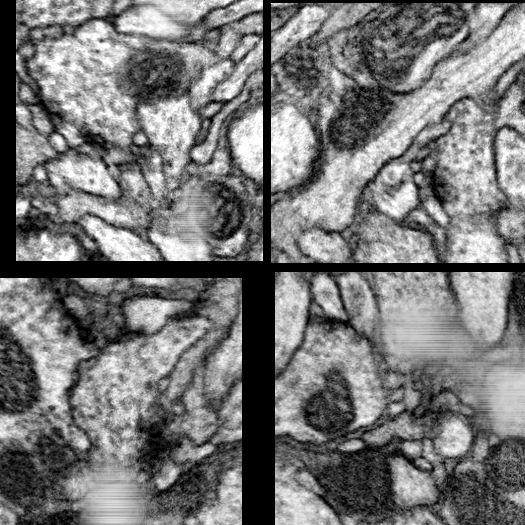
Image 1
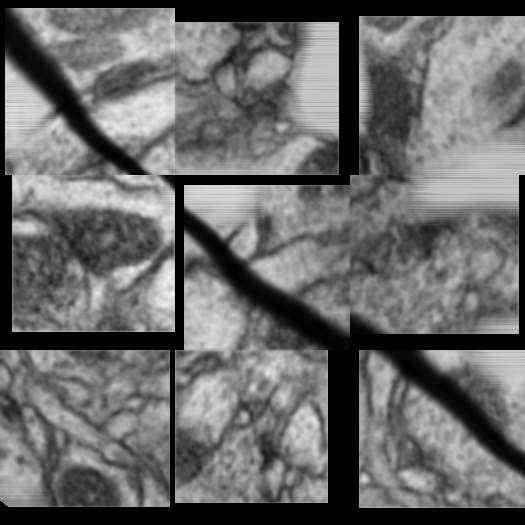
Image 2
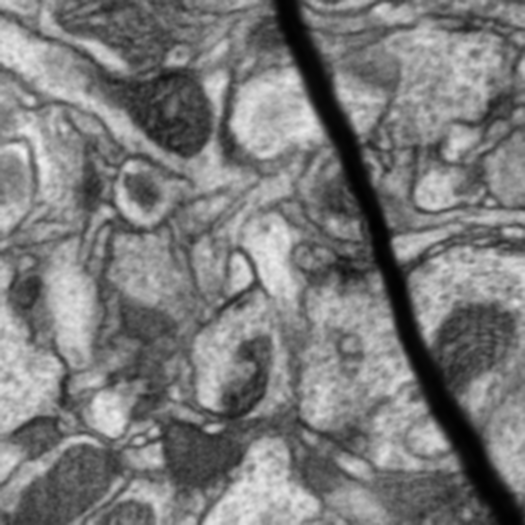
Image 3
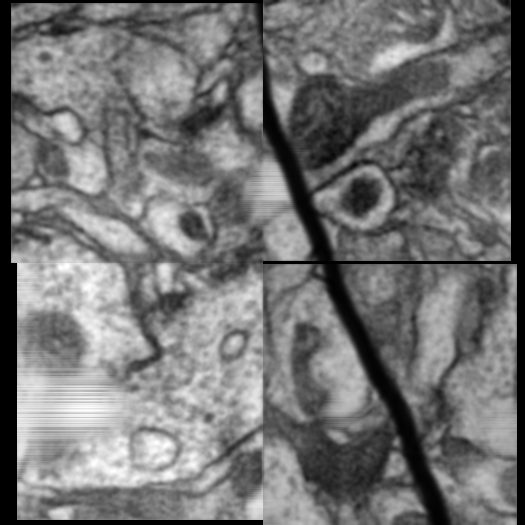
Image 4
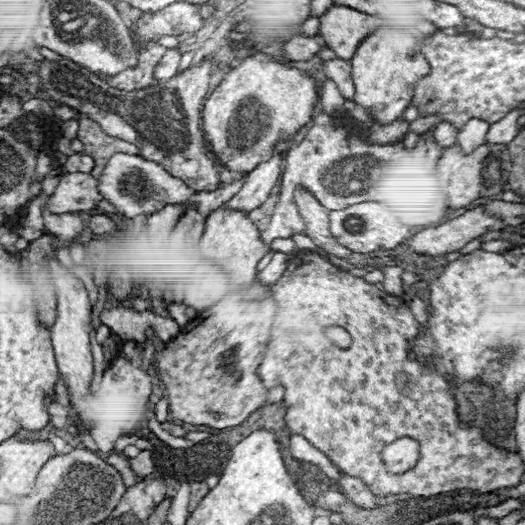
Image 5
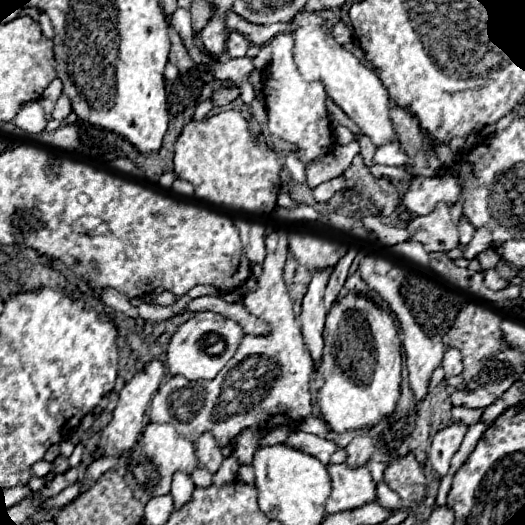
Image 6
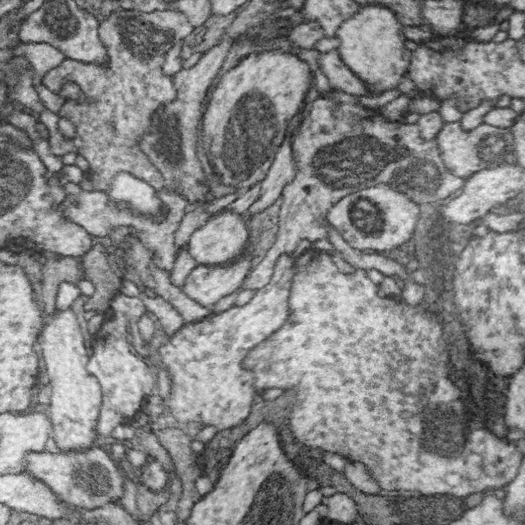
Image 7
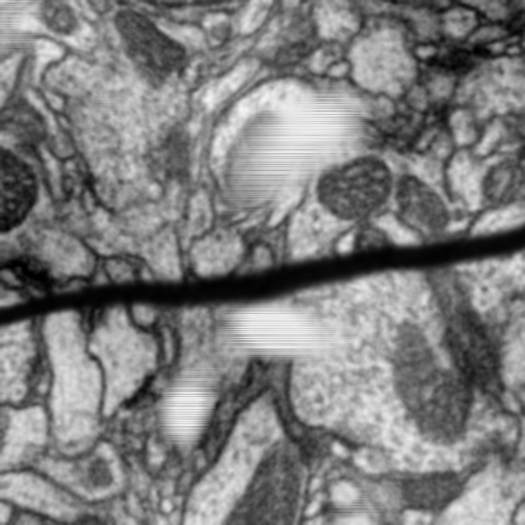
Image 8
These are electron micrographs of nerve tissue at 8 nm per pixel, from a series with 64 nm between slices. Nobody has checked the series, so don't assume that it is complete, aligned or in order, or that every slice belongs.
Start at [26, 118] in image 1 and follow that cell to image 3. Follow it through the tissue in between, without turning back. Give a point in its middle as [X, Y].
[518, 117]

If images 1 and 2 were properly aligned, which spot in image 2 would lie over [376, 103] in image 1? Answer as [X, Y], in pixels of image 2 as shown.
[87, 237]

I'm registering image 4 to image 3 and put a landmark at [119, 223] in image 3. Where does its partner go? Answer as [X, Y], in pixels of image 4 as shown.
[392, 225]

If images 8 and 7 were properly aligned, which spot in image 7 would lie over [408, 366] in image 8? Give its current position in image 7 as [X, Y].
[414, 396]

